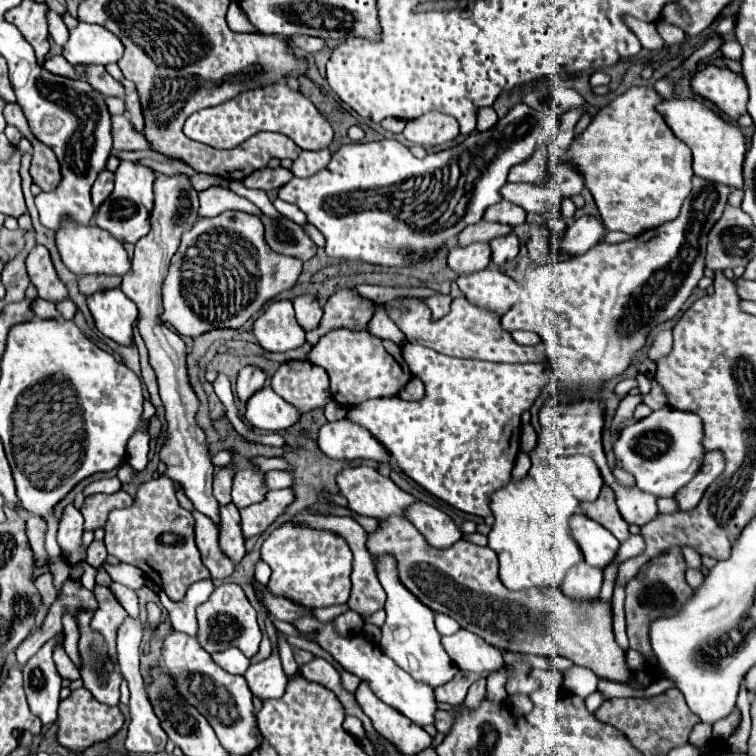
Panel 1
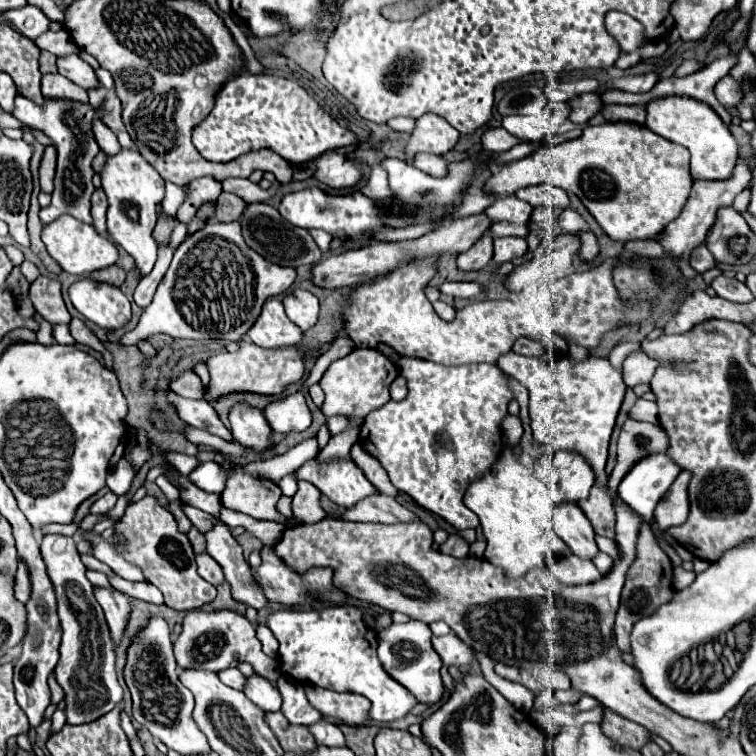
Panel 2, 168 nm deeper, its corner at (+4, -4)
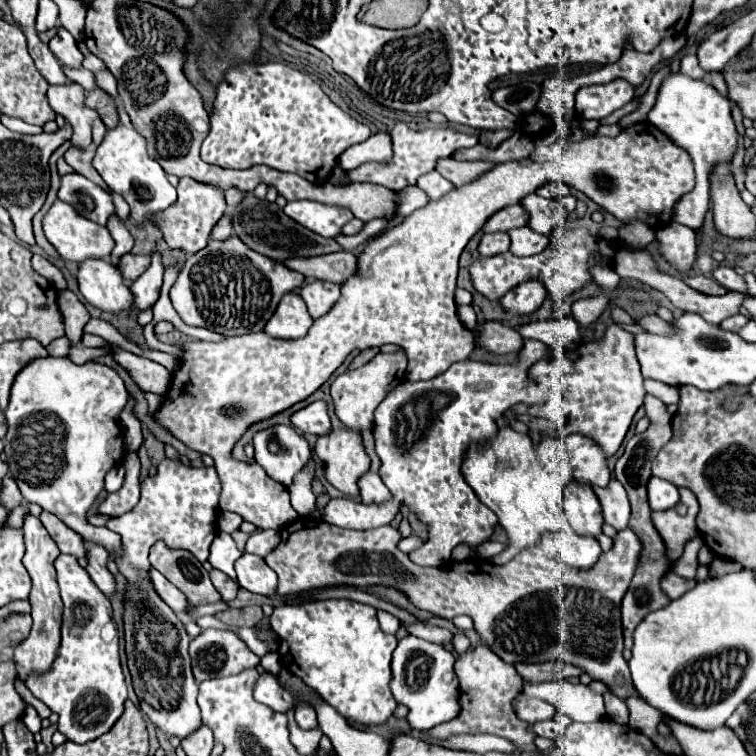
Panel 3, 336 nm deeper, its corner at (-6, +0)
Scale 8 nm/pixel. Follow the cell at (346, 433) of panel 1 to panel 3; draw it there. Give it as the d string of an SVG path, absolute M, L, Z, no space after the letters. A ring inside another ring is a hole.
M163 459L161 465L157 467L157 475L155 477L147 477L141 483L141 499L139 503L125 515L115 517L107 523L107 527L115 533L121 535L123 539L123 557L115 559L115 563L119 565L119 571L127 577L129 587L127 587L127 595L125 595L125 649L127 649L127 665L133 677L133 689L139 697L139 705L141 711L163 731L169 735L175 735L179 739L189 737L191 733L195 733L203 721L201 721L201 713L197 707L197 693L199 687L195 683L195 677L191 673L191 659L187 653L189 647L189 635L185 633L183 623L177 619L177 615L173 613L173 609L169 605L163 605L161 597L155 593L155 589L151 589L151 583L147 581L147 569L149 565L149 549L155 541L165 541L169 547L179 547L179 549L187 549L191 551L195 557L199 557L199 561L205 561L209 557L209 545L217 533L217 515L219 515L219 493L221 493L221 481L219 475L215 471L215 467L187 467L187 465L177 465L171 459Z

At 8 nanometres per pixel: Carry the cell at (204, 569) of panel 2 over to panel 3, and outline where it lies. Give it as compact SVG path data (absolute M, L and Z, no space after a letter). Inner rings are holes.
M211 569L209 577L211 577L213 585L217 587L217 591L221 593L223 601L233 601L233 599L237 597L239 585L237 585L237 581L233 581L229 575L225 575L225 573L219 571L219 569Z

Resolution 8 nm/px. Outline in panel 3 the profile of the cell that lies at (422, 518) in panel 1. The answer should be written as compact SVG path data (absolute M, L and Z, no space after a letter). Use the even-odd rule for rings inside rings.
M371 471L365 473L365 477L361 477L359 489L361 489L363 505L381 505L381 503L393 499L393 495L387 489L387 485L383 483L383 479Z

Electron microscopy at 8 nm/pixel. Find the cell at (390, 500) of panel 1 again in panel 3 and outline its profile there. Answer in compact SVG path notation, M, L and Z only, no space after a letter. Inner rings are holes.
M337 429L337 431L331 431L329 435L323 435L317 439L317 445L315 445L315 453L317 457L321 459L323 463L323 475L325 479L337 487L341 493L349 495L349 497L357 497L359 495L359 479L369 471L369 457L363 449L363 443L361 443L361 435L359 433L351 433L349 429Z

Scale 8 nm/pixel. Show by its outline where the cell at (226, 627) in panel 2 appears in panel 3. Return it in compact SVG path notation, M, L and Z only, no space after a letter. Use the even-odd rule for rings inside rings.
M203 629L189 645L189 655L193 661L193 675L201 683L205 679L213 677L227 677L237 675L243 669L253 669L261 663L261 657L257 657L245 641L231 629Z

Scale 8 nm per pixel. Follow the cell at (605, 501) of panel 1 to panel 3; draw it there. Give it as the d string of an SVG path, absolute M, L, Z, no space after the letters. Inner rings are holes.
M611 479L607 487L595 487L593 491L599 497L605 523L615 527L617 531L625 529L629 523L631 507L629 507L629 499L623 485L617 479Z

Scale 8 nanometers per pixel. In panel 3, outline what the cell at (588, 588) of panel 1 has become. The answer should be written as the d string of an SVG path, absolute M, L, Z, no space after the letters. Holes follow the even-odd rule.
M545 533L539 545L549 557L575 569L591 569L603 553L595 537L581 537L577 533Z

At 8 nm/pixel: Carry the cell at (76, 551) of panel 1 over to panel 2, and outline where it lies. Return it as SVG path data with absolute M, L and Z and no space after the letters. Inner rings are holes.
M45 535L41 541L41 555L55 587L57 613L63 631L55 679L65 691L67 723L83 725L109 713L123 699L123 689L115 677L115 643L109 637L103 609L93 597L93 585L85 577L85 565L79 559L73 537Z

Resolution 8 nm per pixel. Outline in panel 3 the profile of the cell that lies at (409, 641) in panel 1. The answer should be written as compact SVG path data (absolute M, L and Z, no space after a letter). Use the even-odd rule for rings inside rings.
M405 635L397 649L393 651L393 681L391 691L397 699L397 703L403 703L409 707L407 721L413 729L431 729L439 723L451 721L459 713L459 681L453 671L455 657L451 651L447 651L441 645L423 641L415 635Z

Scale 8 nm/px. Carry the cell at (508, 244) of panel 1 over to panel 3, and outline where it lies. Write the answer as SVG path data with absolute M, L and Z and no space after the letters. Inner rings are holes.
M517 227L517 229L511 229L509 231L509 237L511 237L511 253L513 255L537 255L541 253L547 243L549 243L549 237L545 235L539 235L535 231L531 231L529 227Z

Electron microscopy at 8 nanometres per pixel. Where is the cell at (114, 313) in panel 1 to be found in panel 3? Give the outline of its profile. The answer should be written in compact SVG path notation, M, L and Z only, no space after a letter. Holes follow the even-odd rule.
M85 261L79 265L77 281L81 295L89 305L109 313L131 311L135 295L111 261Z

